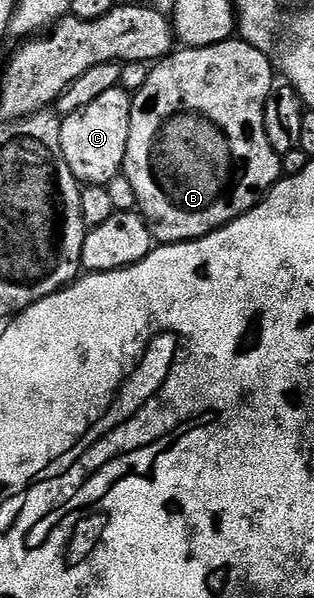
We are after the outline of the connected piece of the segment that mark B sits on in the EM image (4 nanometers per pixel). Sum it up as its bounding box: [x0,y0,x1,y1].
[124,38,283,245]

